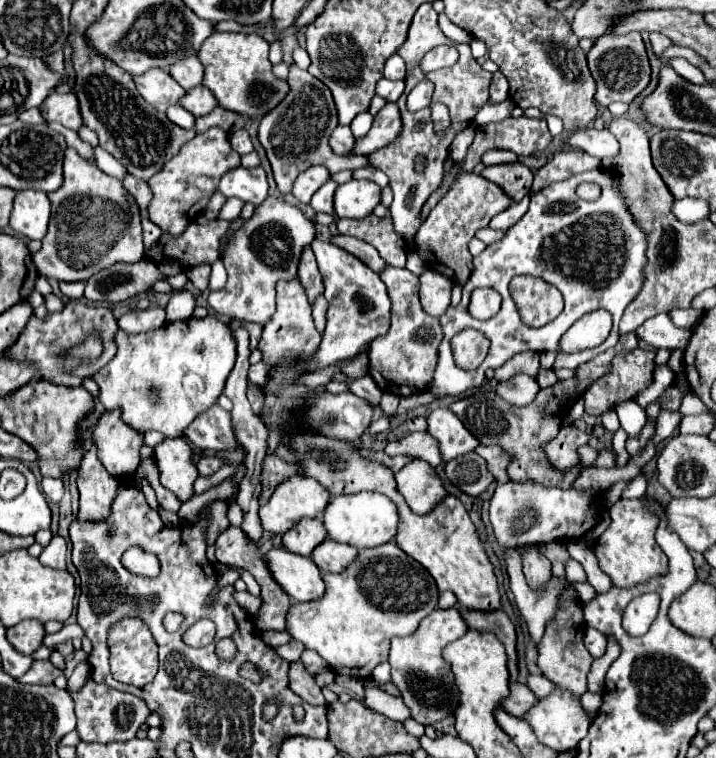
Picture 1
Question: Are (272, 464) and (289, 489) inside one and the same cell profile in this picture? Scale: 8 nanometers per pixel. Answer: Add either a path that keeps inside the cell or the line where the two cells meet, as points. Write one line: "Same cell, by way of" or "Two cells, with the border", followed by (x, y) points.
Two cells, with the border (260, 506), (270, 501), (271, 495), (274, 494), (276, 488), (284, 480), (300, 474)

